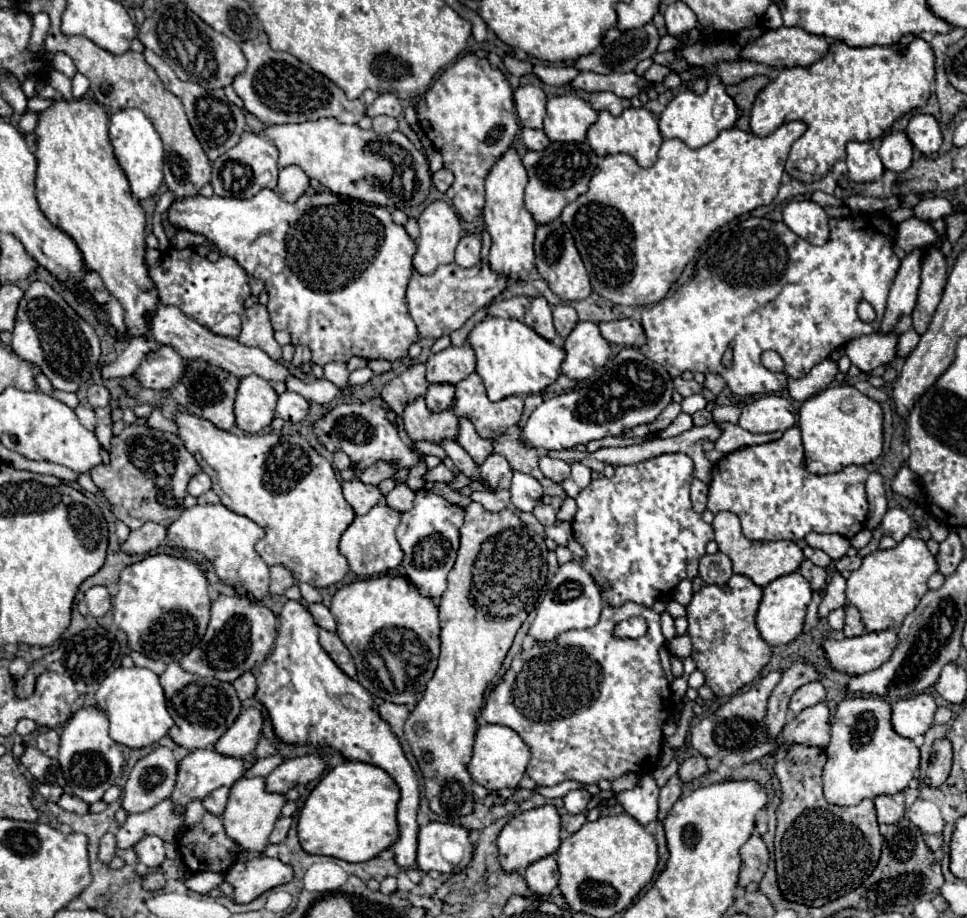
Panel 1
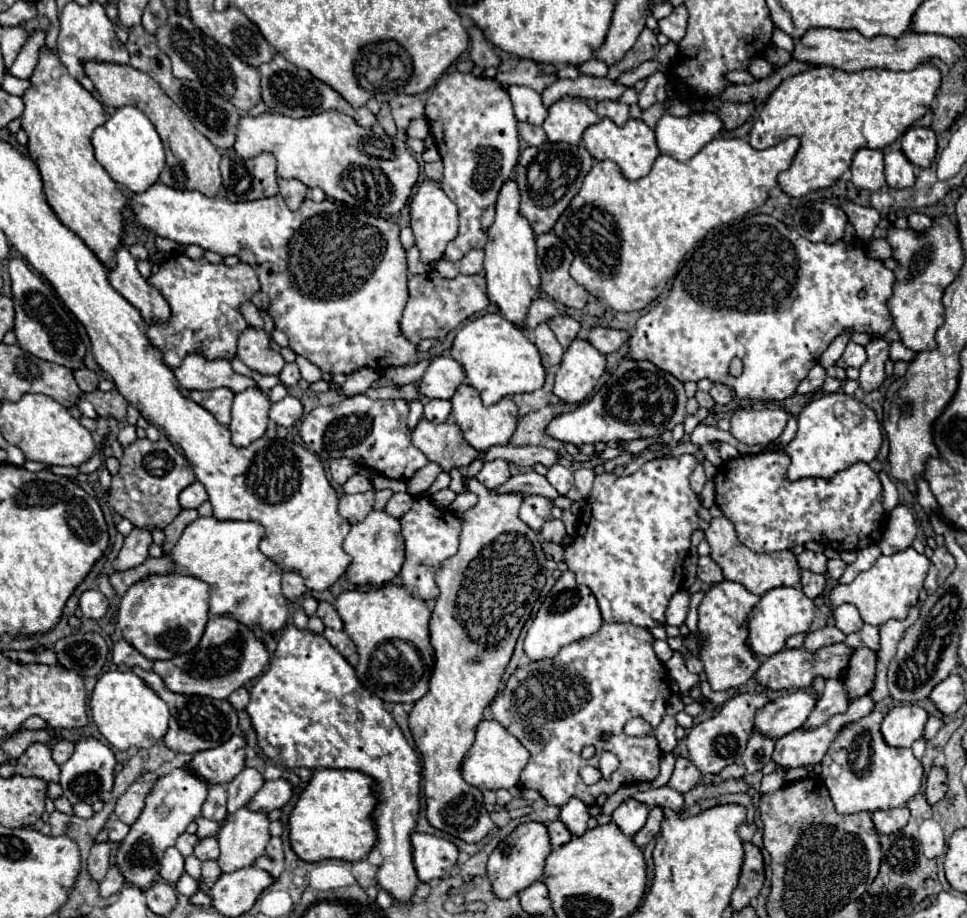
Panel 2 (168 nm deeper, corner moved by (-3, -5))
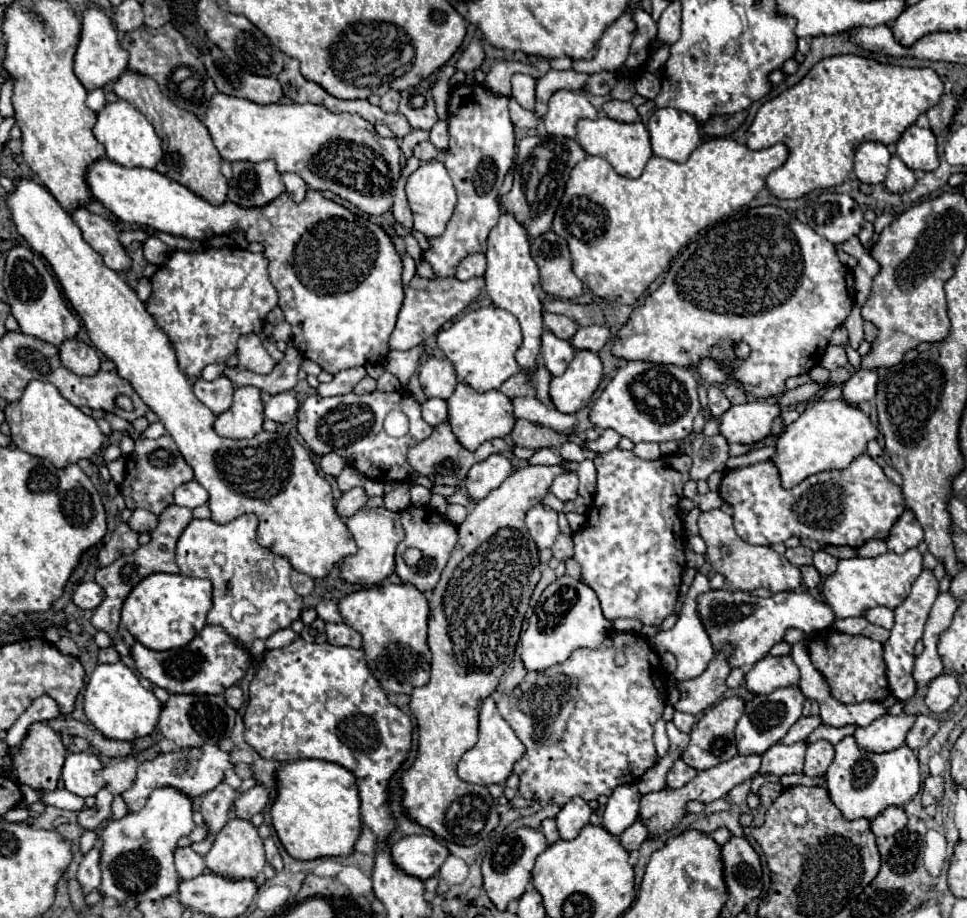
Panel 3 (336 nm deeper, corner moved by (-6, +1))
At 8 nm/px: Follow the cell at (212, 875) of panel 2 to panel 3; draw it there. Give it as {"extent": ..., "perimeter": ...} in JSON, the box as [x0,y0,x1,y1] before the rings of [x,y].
{"extent":[194,783,238,857],"perimeter":[[[220,783],[218,787],[214,787],[212,791],[208,791],[202,797],[200,813],[204,817],[204,825],[208,827],[208,835],[206,835],[204,843],[194,845],[194,851],[198,851],[198,855],[204,857],[210,851],[218,831],[230,821],[230,807],[232,807],[236,797],[238,797],[238,791],[234,791],[226,783]]]}

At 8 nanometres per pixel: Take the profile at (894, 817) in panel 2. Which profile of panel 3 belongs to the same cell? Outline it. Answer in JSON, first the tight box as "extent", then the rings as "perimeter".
{"extent":[870,807,906,837],"perimeter":[[[888,807],[878,817],[874,817],[870,821],[870,825],[872,825],[872,833],[876,837],[880,837],[880,835],[890,837],[890,835],[898,833],[906,825],[906,813],[900,807]]]}

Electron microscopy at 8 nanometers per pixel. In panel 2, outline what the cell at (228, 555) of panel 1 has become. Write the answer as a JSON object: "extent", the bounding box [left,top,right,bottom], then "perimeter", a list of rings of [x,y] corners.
{"extent":[173,517,289,631],"perimeter":[[[197,517],[193,523],[189,523],[185,527],[179,541],[175,543],[173,561],[181,571],[211,585],[209,611],[213,615],[231,613],[237,621],[241,621],[245,625],[257,623],[263,631],[277,631],[285,625],[289,607],[287,607],[287,599],[281,595],[283,571],[279,569],[277,563],[273,563],[269,557],[265,557],[259,551],[259,543],[263,539],[263,533],[265,533],[265,529],[255,521],[219,521],[215,517]]]}

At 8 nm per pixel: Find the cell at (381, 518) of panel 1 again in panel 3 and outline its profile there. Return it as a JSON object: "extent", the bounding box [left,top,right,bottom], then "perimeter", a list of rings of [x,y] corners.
{"extent":[340,507,404,587],"perimeter":[[[364,507],[358,513],[354,513],[352,517],[348,517],[346,521],[348,531],[352,533],[358,551],[354,555],[344,557],[342,565],[340,565],[340,579],[352,585],[362,585],[362,587],[372,587],[380,581],[384,581],[388,575],[394,573],[394,553],[396,547],[402,539],[404,539],[404,531],[400,525],[400,513],[394,511],[386,511],[384,507]]]}

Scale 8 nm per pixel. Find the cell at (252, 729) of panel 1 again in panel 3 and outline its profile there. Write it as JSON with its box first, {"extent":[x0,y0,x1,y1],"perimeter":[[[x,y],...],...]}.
{"extent":[122,745,234,813],"perimeter":[[[206,745],[206,747],[196,747],[196,749],[176,749],[170,753],[160,753],[154,759],[142,761],[138,765],[136,779],[134,779],[132,787],[122,793],[122,799],[128,805],[128,813],[136,813],[146,805],[150,793],[158,787],[174,787],[190,799],[202,797],[204,793],[214,789],[224,779],[224,773],[230,767],[234,767],[230,761],[230,755],[226,751],[220,751],[216,745]]]}

